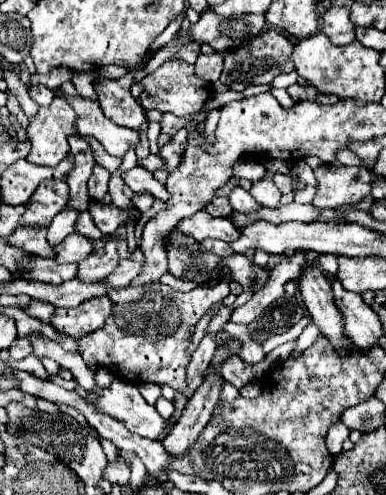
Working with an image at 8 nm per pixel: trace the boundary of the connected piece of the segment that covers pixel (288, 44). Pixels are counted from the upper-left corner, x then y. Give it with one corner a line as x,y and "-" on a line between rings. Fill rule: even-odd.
271,28
259,34
255,40
251,40
247,46
227,52
223,72
233,72
233,90
243,92
253,84
271,84
275,76
295,70
291,54
293,54
293,42
289,40
289,36

